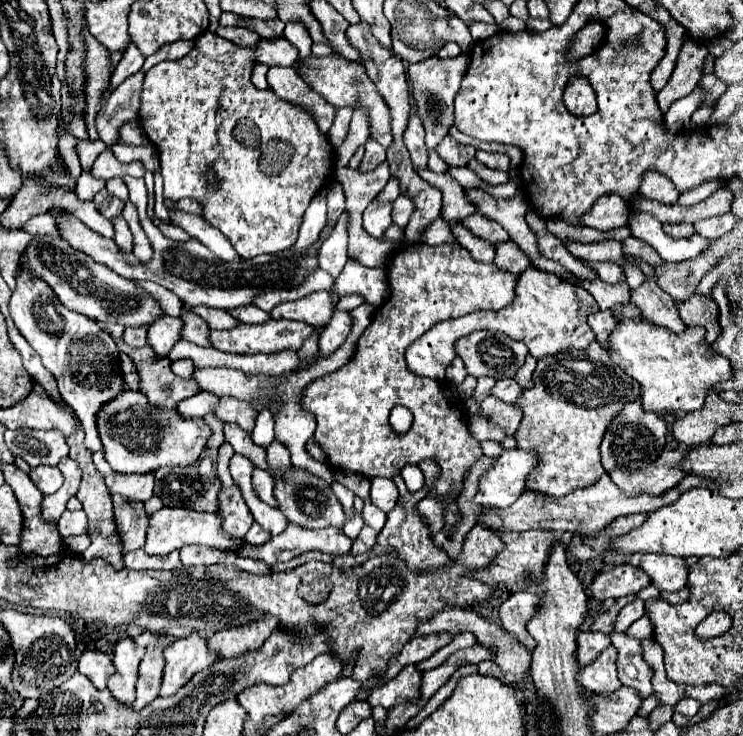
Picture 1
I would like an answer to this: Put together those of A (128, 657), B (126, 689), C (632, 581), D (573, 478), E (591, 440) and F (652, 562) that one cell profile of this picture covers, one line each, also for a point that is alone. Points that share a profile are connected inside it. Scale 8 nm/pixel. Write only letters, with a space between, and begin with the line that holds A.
A B
C
D E
F

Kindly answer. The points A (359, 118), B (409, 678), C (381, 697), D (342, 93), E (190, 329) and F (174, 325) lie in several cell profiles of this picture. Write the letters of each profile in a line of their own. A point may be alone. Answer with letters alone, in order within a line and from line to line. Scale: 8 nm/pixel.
A
B C
D
E
F

